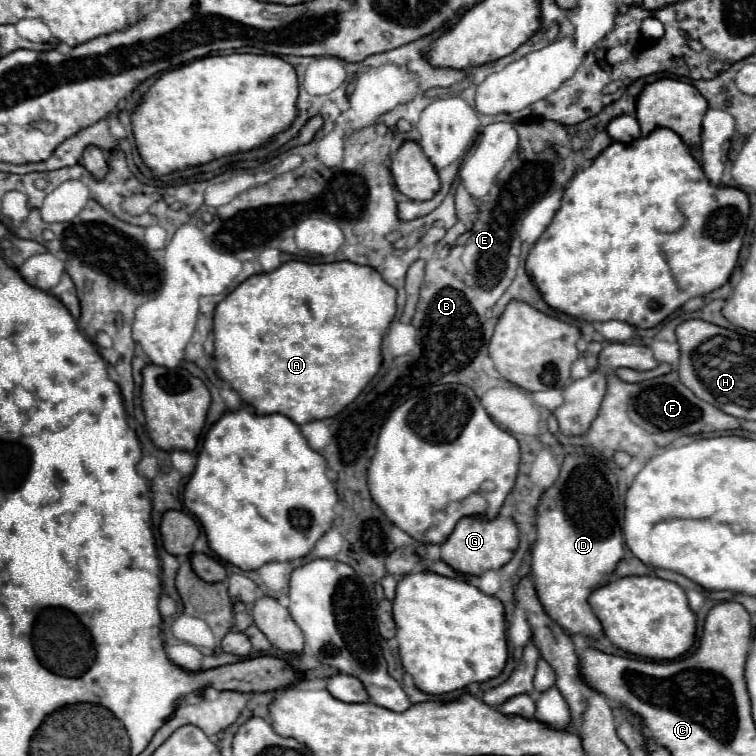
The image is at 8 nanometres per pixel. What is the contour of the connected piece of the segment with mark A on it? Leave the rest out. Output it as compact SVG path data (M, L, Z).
M287 261L279 269L271 273L261 273L253 275L247 281L243 281L235 291L231 291L215 309L215 361L217 361L217 373L221 379L229 381L229 385L241 395L243 403L249 403L255 407L259 415L271 415L271 413L281 413L289 419L293 419L297 425L305 425L309 421L325 419L325 417L335 417L339 411L343 411L355 397L365 389L365 385L375 377L381 365L381 341L383 335L389 327L389 323L395 317L397 305L395 305L397 291L383 281L383 277L365 265L357 265L351 261L341 261L341 263L305 263L305 261Z

